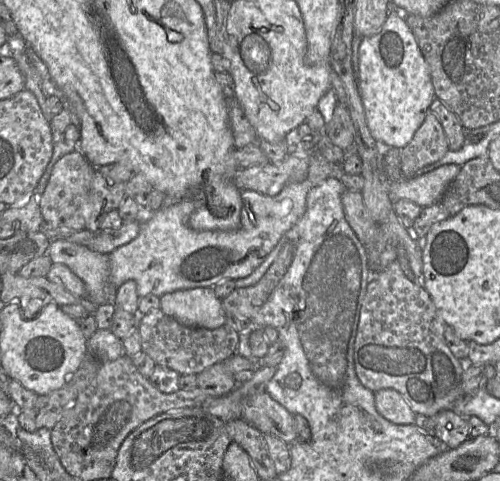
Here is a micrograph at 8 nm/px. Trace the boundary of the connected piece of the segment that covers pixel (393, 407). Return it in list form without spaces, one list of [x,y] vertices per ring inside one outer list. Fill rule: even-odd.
[[[388,388],[375,392],[375,407],[385,419],[394,424],[415,423],[416,414],[409,403],[394,389]]]

